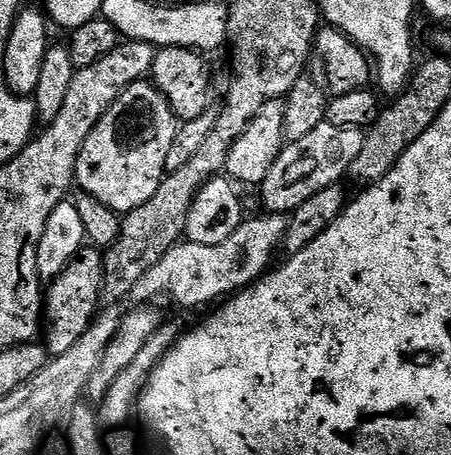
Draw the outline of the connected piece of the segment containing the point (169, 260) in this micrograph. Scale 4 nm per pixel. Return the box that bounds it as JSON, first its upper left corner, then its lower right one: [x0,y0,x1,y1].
[128,215,289,308]

